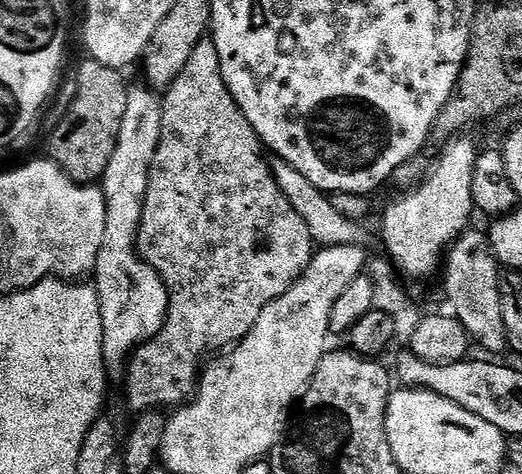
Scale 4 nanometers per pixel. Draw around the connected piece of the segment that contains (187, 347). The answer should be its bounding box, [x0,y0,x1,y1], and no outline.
[122,37,314,413]

